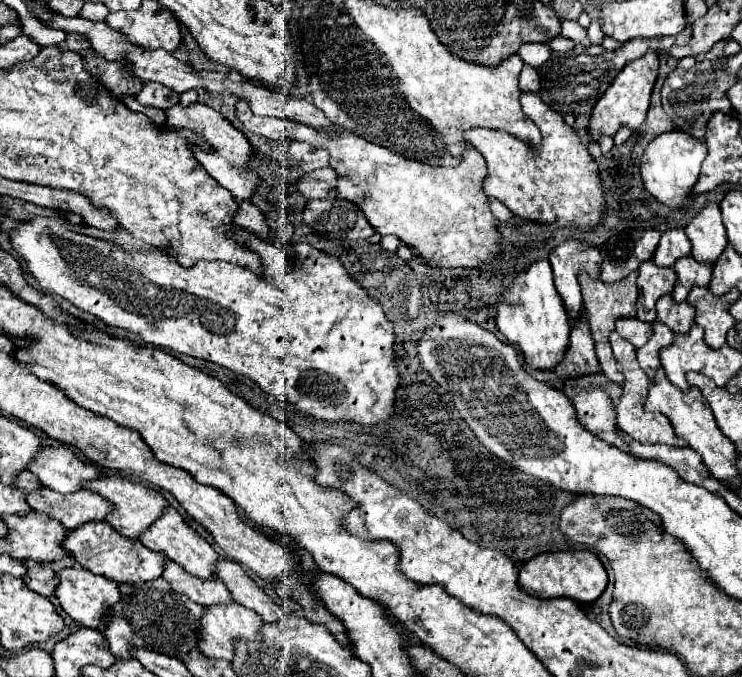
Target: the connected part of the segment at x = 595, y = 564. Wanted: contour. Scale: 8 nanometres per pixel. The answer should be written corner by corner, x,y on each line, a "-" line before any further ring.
570,550
570,552
548,552
534,556
520,568
518,584
522,590
536,598
572,598
574,602
594,602
600,598
608,584
608,574
600,558
590,550

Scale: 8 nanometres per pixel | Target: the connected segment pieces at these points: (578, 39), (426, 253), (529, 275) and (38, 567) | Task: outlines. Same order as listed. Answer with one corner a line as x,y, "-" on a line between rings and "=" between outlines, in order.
562,20
562,36
574,40
576,44
592,44
588,40
588,34
586,34
586,28
582,28
578,22
568,22
568,20
=
246,100
236,104
236,112
240,112
238,120
244,128
258,136
268,140
300,140
328,150
330,166
338,172
338,198
356,204
380,236
396,236
414,248
426,264
436,268
484,268
500,256
502,234
498,232
498,220
492,216
488,196
484,194
486,162
478,150
468,148
456,168
428,166
406,160
342,128
338,128
336,138
330,138
306,124
254,116
=
548,260
532,264
524,274
514,278
512,288
500,296
496,326
512,344
520,346
528,366
536,370
552,370
558,362
562,362
566,348
570,346
570,320
564,302
554,288
=
24,560
24,566
26,566
26,576
22,576
24,584
38,592
40,596
52,596
54,594
54,588
58,584
58,578
54,576
54,570
44,566
44,564
38,564
34,560

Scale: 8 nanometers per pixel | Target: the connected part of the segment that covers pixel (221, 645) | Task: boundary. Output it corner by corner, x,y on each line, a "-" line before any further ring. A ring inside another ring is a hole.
236,602
230,604
212,604
206,606
206,614
202,614
202,644
200,652
208,658
234,658
234,640
258,640
258,628
262,628
262,620
258,614
242,608

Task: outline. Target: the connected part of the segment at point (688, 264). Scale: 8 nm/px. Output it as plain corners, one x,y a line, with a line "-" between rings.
692,256
678,260
678,264
674,266
678,280
676,280
676,288
672,292
672,298
676,302
684,302
690,288
694,288
694,284
698,284
700,288
708,288
710,286
710,276
712,276
712,268
708,268
706,264
698,264

